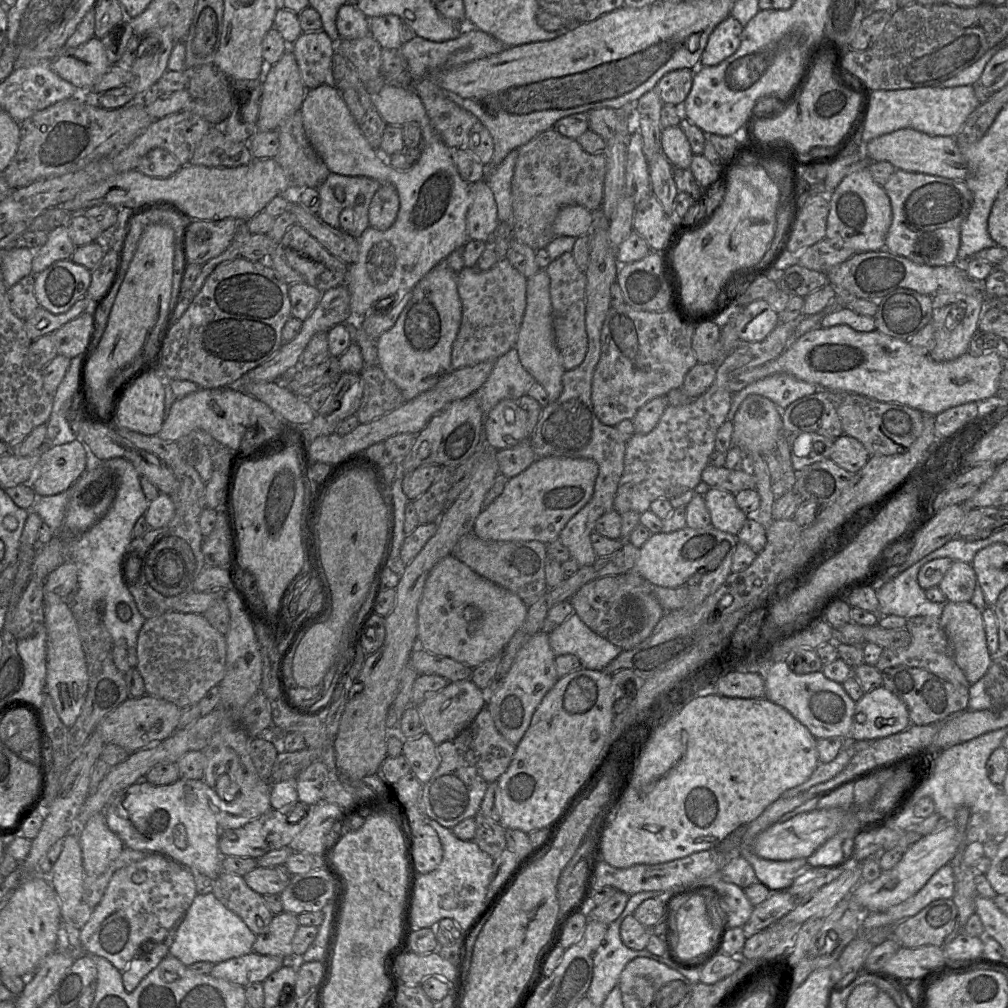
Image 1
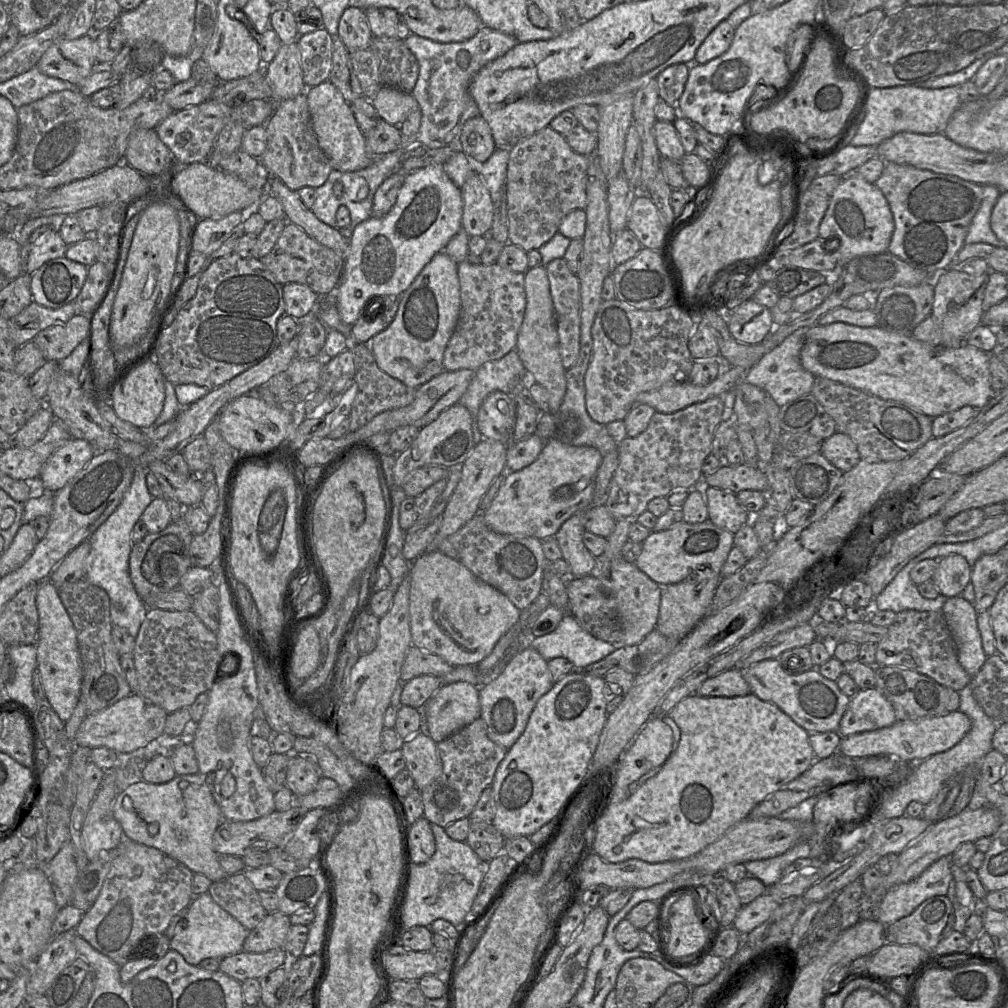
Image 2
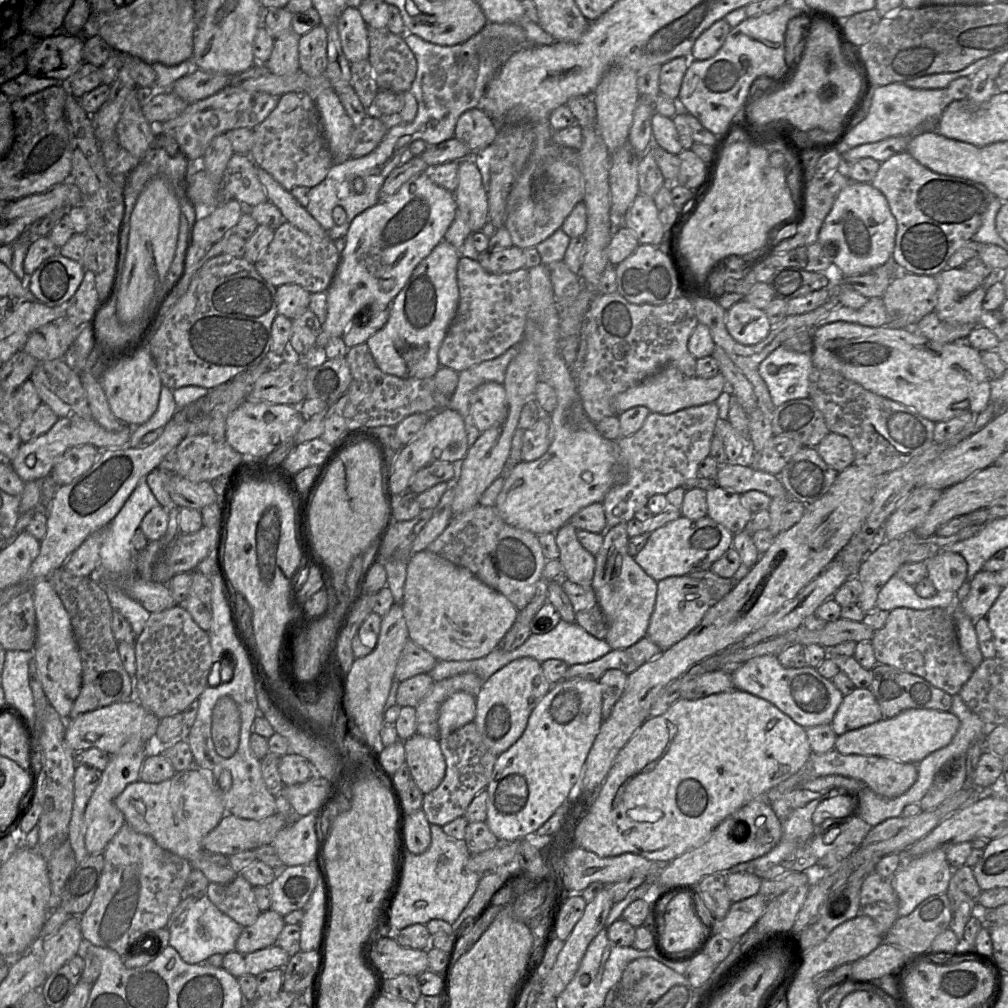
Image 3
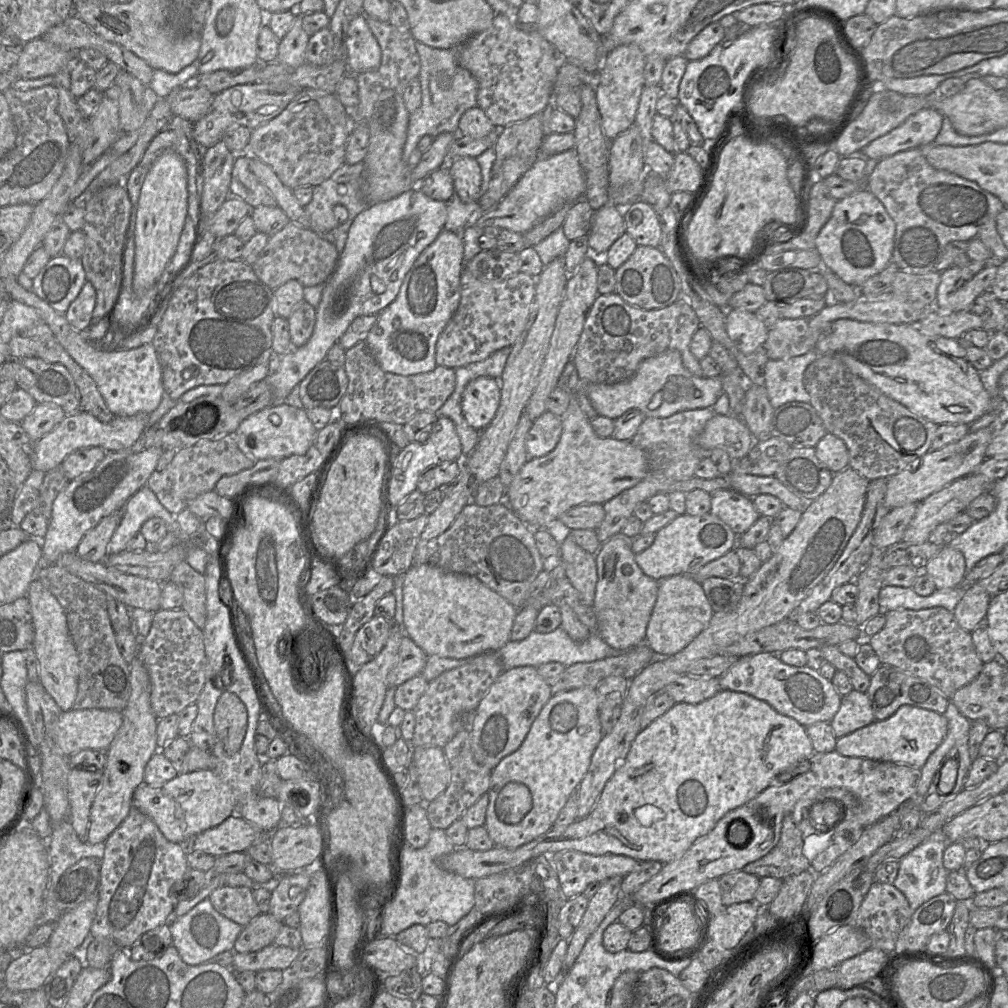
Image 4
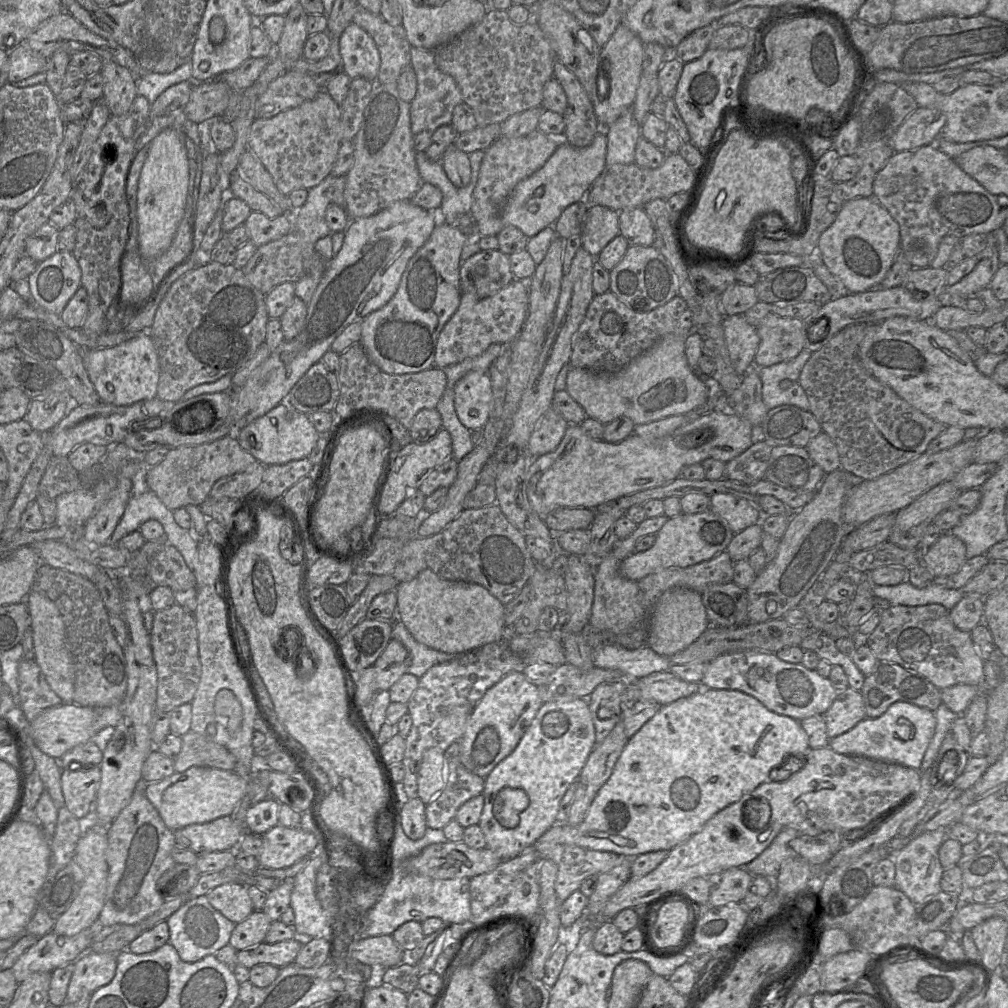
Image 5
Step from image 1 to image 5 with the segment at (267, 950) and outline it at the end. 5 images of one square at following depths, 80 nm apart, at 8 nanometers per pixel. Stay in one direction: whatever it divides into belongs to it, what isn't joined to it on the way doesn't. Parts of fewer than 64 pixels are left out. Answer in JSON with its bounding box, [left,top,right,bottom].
[229,911,271,952]

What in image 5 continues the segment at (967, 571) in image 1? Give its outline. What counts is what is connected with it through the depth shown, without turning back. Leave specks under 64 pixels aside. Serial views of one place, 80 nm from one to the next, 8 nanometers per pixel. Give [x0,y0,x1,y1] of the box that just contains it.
[922,532,965,577]

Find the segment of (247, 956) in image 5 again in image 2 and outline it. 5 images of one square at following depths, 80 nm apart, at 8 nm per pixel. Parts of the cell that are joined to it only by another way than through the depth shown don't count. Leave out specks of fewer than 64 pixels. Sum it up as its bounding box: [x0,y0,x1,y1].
[218,948,290,982]

